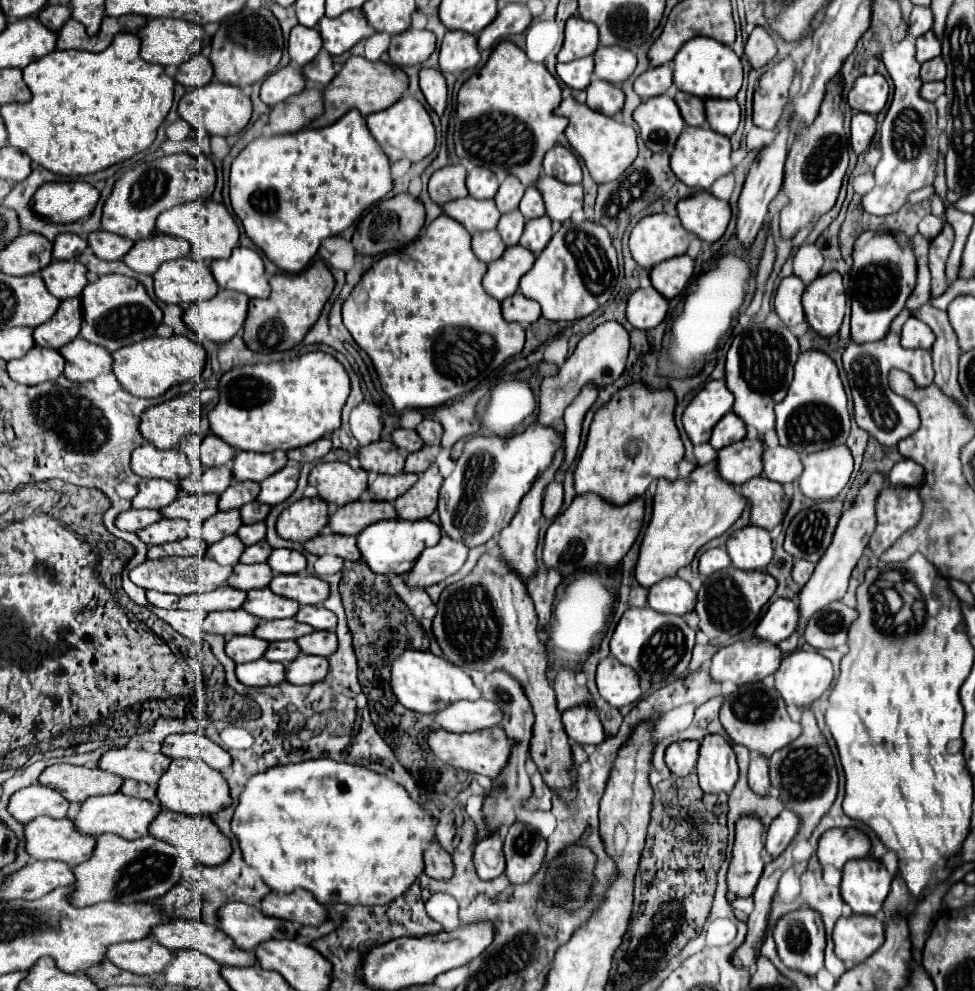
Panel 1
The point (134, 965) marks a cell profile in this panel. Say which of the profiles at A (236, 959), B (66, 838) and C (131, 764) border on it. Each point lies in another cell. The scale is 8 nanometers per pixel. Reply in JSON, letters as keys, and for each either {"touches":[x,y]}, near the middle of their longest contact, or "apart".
{"A":{"touches":[163,944]},"B":"apart","C":"apart"}

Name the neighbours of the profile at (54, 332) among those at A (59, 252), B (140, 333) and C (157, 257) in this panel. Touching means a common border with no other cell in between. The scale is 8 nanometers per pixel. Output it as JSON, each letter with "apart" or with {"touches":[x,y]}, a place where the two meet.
{"A":"apart","B":{"touches":[82,316]},"C":"apart"}

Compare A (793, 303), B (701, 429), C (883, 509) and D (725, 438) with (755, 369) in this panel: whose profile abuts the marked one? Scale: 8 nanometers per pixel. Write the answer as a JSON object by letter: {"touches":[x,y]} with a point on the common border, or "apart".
{"A":{"touches":[784,324]},"B":{"touches":[731,393]},"C":"apart","D":{"touches":[740,418]}}

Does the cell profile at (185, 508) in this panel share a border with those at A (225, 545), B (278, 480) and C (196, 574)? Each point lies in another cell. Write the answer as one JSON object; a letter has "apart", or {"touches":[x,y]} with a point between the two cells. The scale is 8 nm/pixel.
{"A":"apart","B":"apart","C":"apart"}

